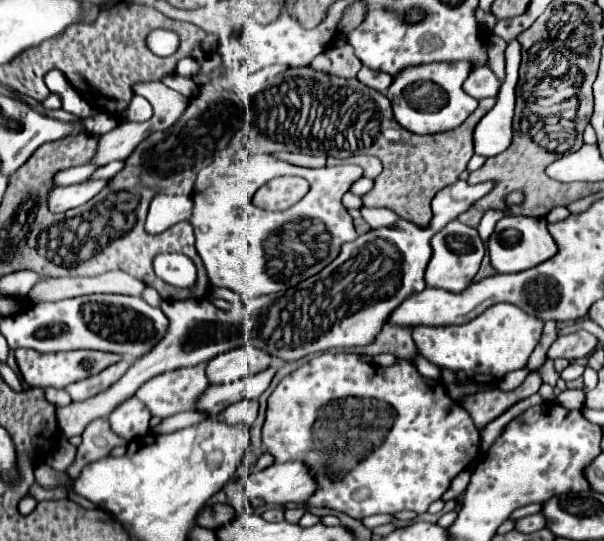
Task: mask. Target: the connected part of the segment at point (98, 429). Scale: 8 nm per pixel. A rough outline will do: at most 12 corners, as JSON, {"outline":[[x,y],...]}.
{"outline":[[107,418],[93,420],[83,432],[75,464],[75,480],[87,464],[127,444],[111,432]]}

